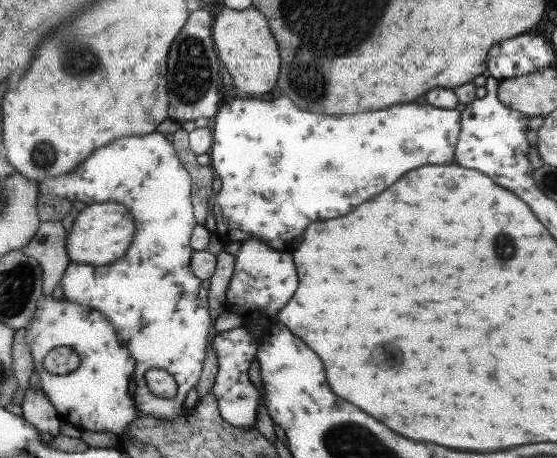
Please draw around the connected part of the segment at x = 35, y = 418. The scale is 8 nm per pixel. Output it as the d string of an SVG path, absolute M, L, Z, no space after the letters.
M30 385L24 393L21 408L23 409L23 417L31 422L36 429L40 429L42 434L46 433L55 437L60 434L61 417L56 411L56 407L44 395L42 387L34 389Z

